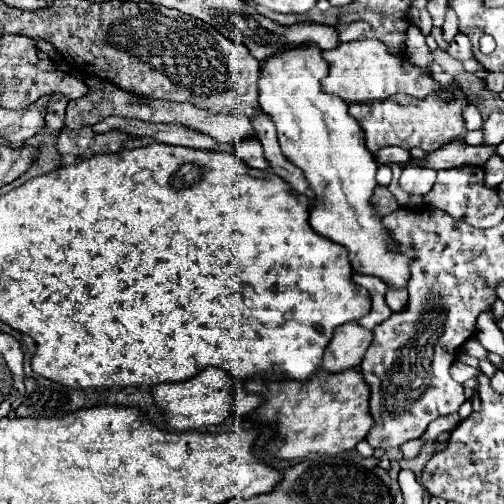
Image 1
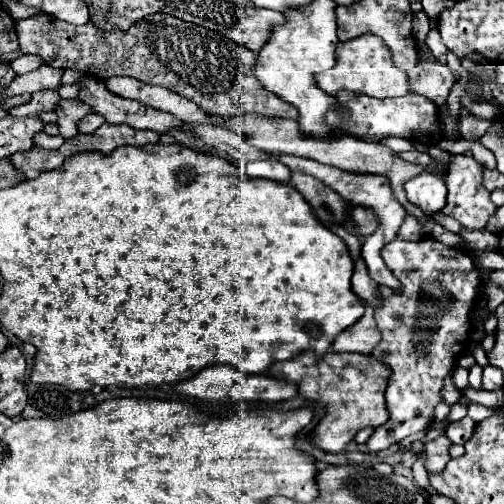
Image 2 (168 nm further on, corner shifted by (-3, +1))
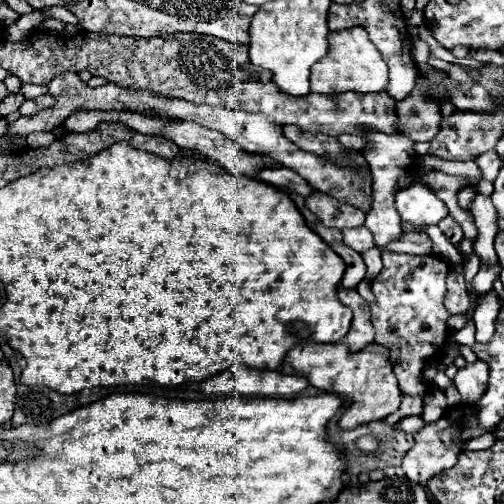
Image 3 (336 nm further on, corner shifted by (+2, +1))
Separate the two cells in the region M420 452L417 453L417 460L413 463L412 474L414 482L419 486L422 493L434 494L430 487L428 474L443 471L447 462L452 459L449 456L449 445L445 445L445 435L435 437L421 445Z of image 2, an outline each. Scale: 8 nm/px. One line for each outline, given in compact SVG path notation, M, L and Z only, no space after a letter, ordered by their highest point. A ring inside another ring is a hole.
M445 435L427 441L427 443L421 445L421 448L423 449L420 449L420 452L427 457L425 468L428 474L443 471L447 462L452 459L449 456L449 445L445 445Z
M421 452L417 453L417 460L412 466L414 482L417 484L417 486L419 486L422 493L434 494L434 490L432 490L432 487L430 487L428 472L425 468L425 464L427 464L426 455L422 454Z

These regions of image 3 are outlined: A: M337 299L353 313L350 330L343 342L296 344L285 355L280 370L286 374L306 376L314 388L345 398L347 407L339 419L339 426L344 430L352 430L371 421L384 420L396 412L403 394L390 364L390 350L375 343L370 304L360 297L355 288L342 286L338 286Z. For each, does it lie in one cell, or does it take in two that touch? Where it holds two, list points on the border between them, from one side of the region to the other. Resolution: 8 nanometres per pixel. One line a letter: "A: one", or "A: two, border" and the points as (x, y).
A: two, border (343, 341), (353, 351), (358, 351), (369, 342), (374, 342)

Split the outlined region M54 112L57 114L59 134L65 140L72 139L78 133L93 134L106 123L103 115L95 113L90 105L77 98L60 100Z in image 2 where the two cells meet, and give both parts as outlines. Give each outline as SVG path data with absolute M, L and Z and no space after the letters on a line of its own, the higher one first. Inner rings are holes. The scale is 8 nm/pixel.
M72 98L68 101L60 100L54 112L57 114L59 134L67 140L78 135L80 122L84 117L92 115L94 111L90 105L82 103L77 98Z
M93 112L92 115L84 117L80 122L79 133L93 134L101 125L105 124L105 118L103 115Z

